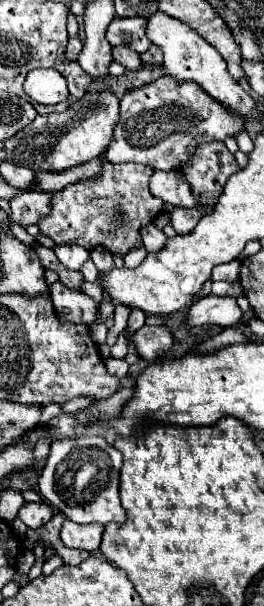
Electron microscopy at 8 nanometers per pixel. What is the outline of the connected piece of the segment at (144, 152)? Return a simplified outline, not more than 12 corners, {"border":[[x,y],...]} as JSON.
{"border":[[196,83],[124,93],[106,159],[160,171],[244,125]]}

